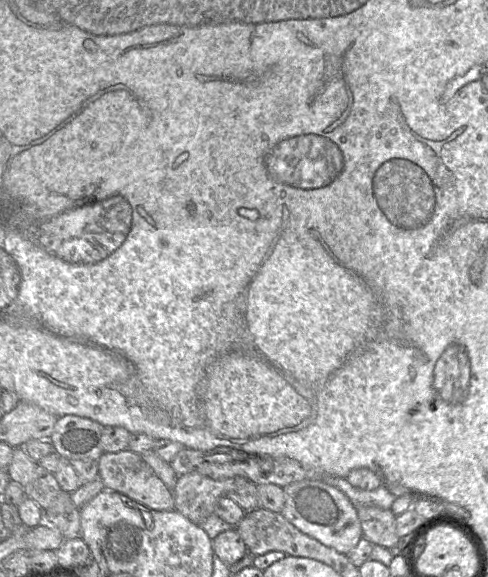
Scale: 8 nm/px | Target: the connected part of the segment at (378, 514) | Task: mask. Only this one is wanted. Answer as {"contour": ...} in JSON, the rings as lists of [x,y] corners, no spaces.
{"contour":[[[358,505],[363,538],[372,544],[386,548],[396,547],[399,537],[396,533],[396,516],[390,509],[374,505]]]}

